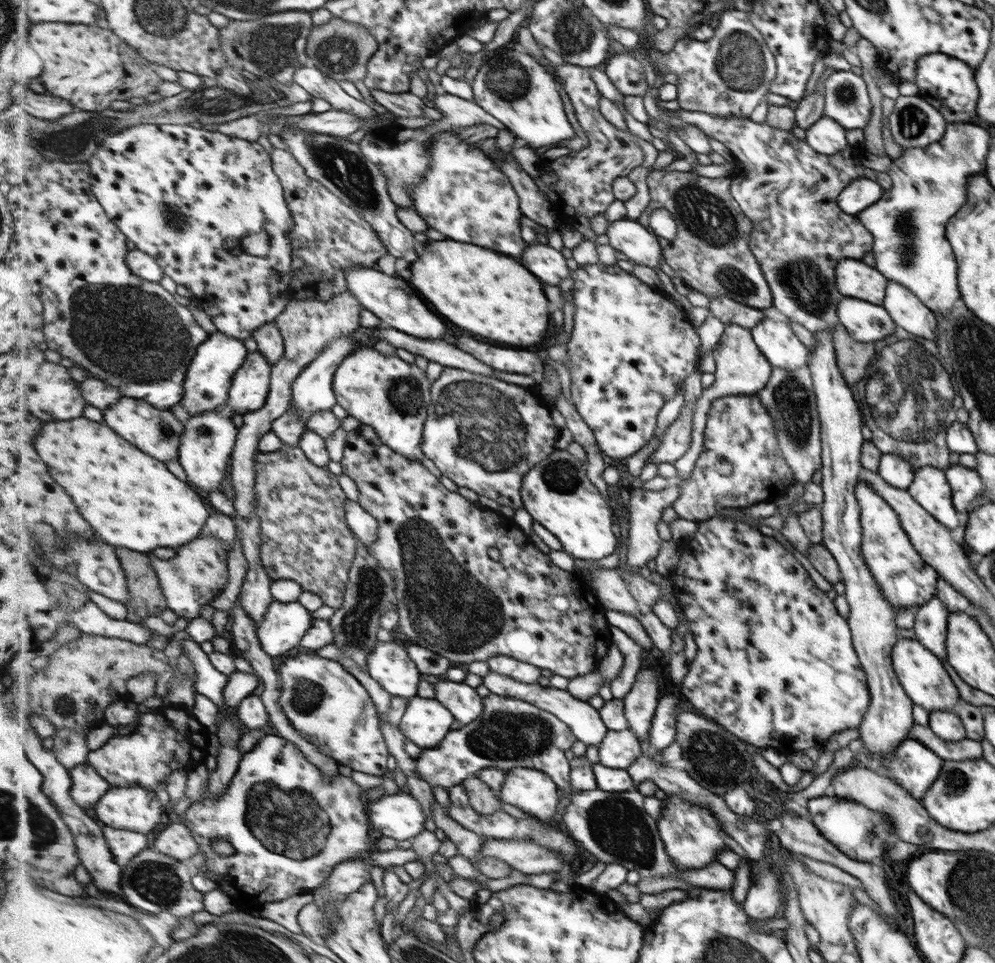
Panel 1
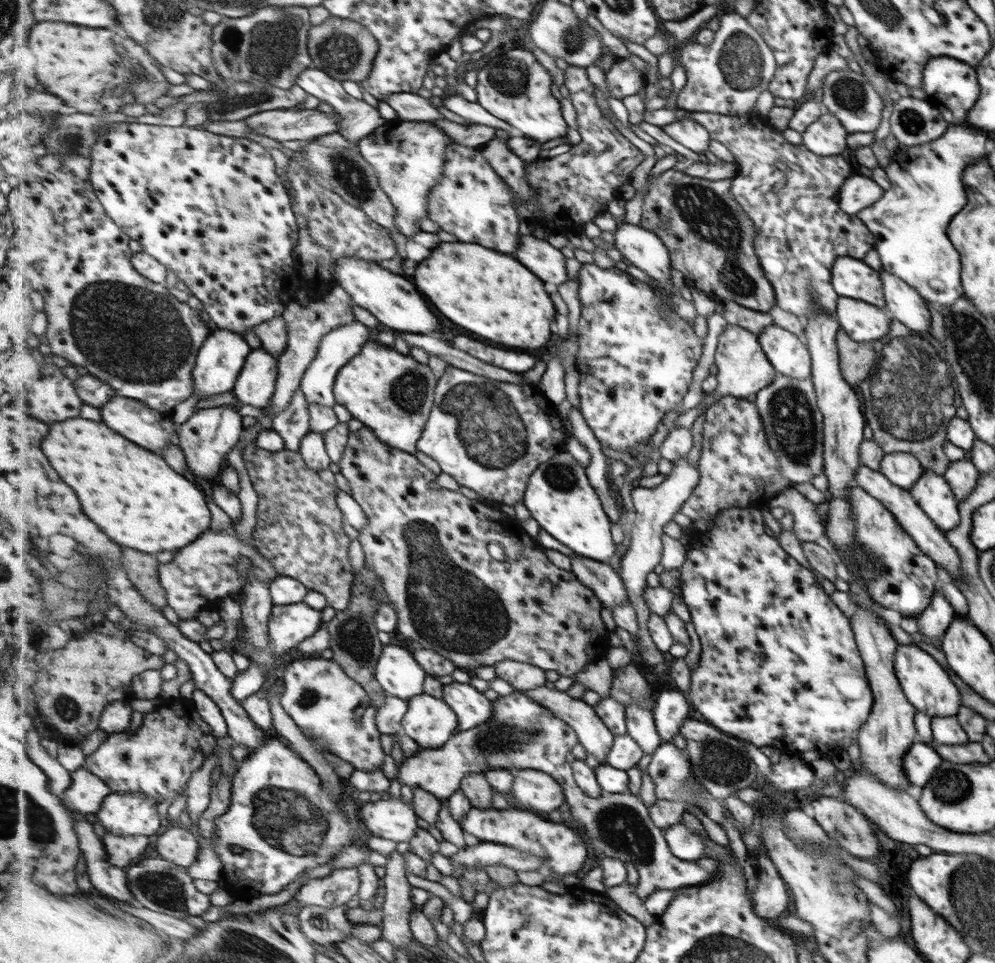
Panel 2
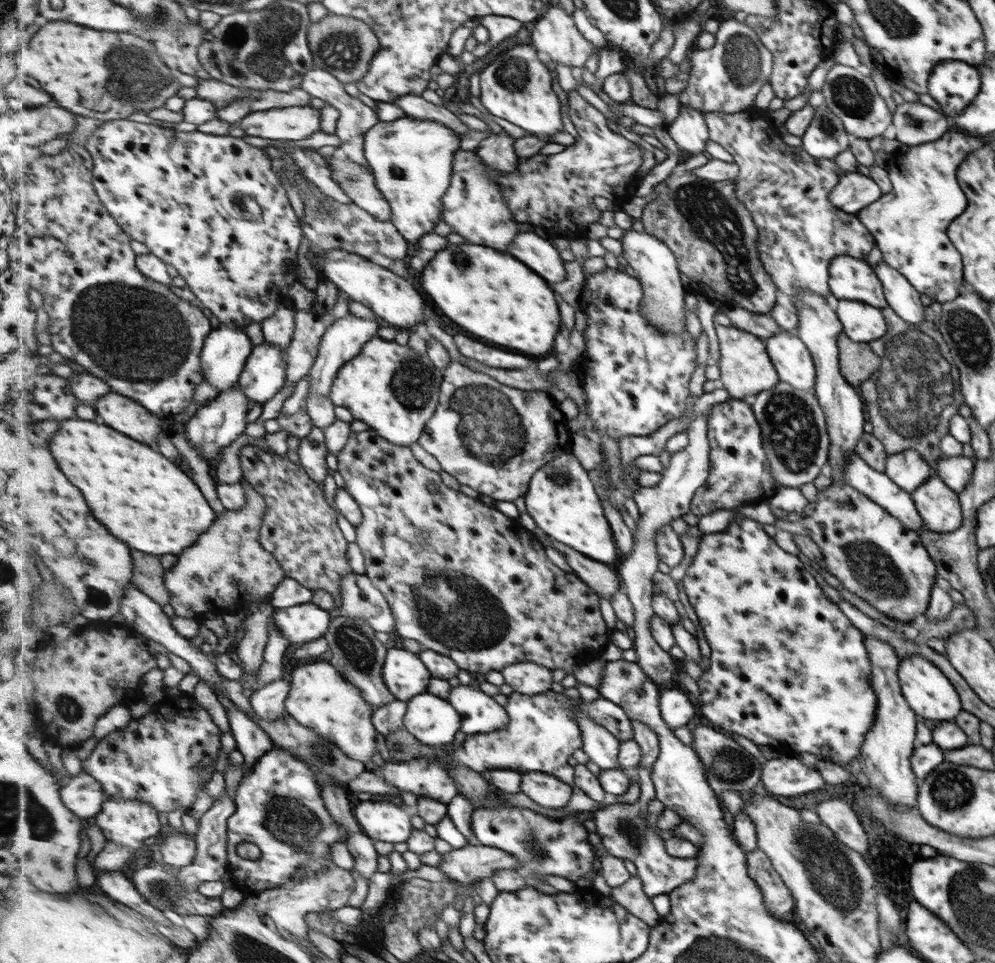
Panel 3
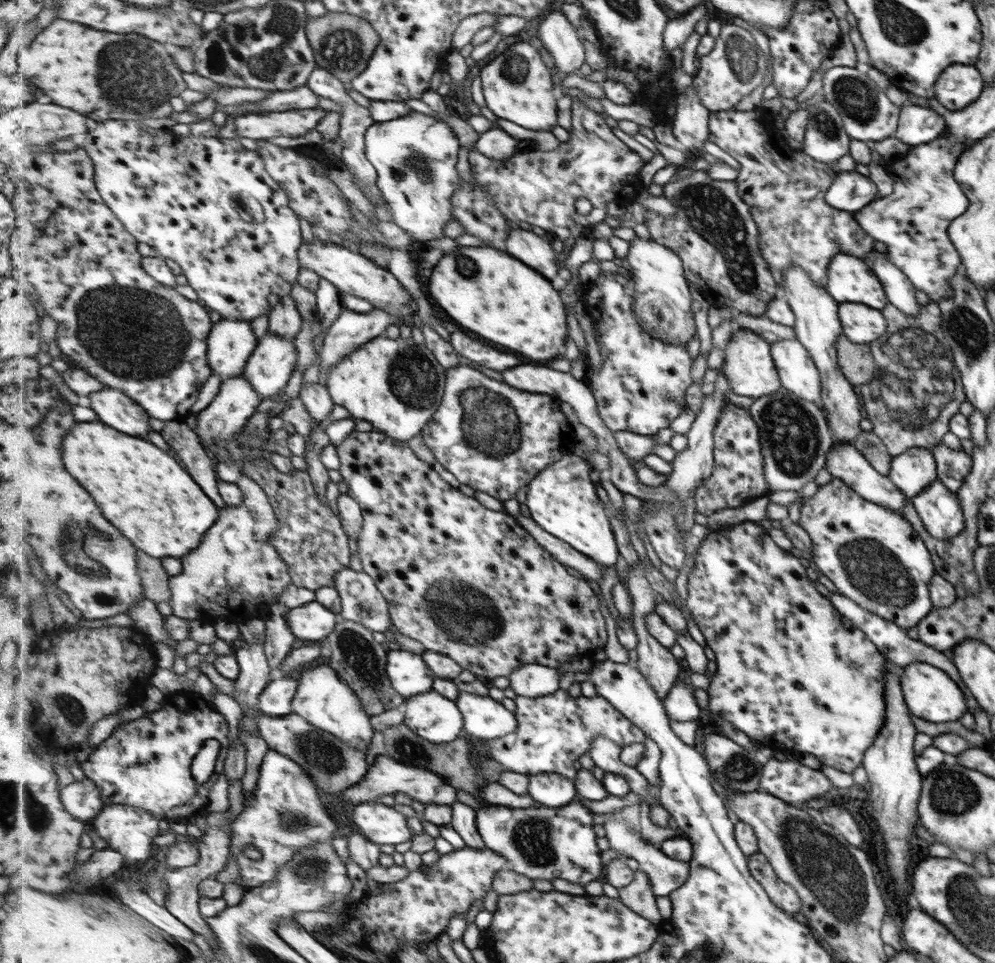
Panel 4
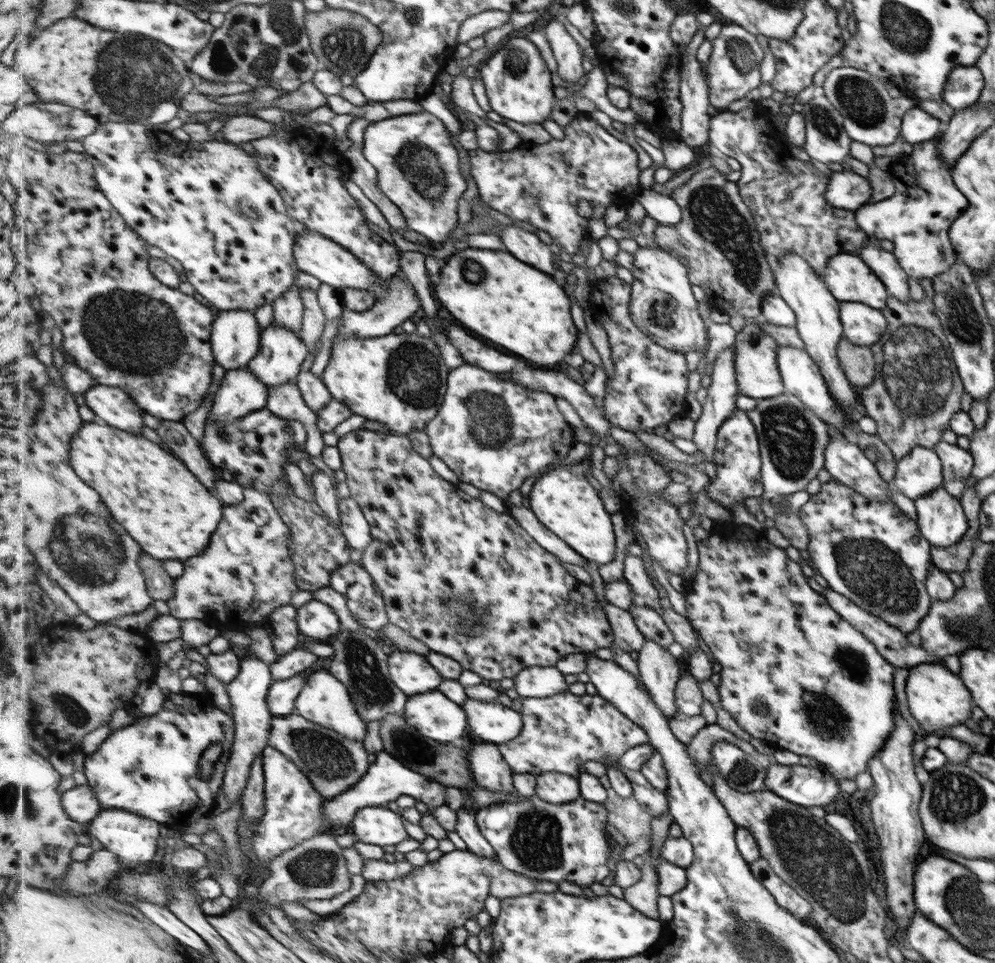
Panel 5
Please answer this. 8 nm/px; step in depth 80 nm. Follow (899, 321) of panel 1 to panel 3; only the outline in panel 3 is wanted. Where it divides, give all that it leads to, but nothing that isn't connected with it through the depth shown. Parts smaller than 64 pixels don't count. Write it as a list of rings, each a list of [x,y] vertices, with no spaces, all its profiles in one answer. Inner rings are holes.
[[[883,261],[872,266],[883,285],[884,299],[893,312],[909,324],[919,324],[924,317],[924,306],[919,301],[919,293],[907,279]]]

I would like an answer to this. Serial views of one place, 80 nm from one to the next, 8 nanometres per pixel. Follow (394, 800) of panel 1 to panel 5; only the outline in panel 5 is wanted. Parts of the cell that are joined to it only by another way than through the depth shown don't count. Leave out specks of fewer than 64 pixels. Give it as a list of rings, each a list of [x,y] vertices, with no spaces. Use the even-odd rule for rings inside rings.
[[[385,805],[362,808],[361,811],[358,811],[356,818],[353,819],[349,830],[354,834],[355,840],[379,847],[395,846],[409,838],[407,830],[405,830],[405,824],[403,824],[401,811],[395,813],[393,810],[387,809]]]

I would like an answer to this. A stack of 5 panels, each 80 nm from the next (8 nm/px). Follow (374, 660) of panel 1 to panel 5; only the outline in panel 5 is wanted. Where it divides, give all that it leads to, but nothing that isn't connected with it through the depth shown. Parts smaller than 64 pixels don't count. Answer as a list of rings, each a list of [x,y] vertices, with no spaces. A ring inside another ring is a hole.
[[[393,651],[388,663],[393,682],[409,696],[437,691],[445,679],[426,656],[414,652]]]

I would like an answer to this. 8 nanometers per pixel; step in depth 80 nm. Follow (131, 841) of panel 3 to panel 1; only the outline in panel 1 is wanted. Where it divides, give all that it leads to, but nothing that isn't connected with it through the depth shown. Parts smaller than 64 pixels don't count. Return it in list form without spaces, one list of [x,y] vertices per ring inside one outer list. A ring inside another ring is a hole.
[[[112,786],[94,807],[98,820],[119,829],[149,834],[163,818],[161,800],[142,786]]]

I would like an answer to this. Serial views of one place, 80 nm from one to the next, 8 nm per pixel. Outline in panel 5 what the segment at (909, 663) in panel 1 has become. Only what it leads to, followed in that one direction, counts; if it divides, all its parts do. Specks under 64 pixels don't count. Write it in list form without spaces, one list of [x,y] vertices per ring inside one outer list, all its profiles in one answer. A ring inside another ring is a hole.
[[[923,663],[909,667],[904,692],[907,694],[905,700],[909,700],[909,712],[913,712],[913,718],[925,732],[921,737],[940,734],[949,726],[964,724],[971,714],[968,688],[941,664]]]

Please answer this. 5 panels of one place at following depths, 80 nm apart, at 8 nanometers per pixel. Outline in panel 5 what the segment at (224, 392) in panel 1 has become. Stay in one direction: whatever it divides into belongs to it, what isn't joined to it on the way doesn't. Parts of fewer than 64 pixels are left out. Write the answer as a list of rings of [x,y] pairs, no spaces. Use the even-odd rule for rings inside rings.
[[[241,309],[220,311],[212,326],[216,362],[226,371],[247,367],[260,351],[262,334],[256,313]]]

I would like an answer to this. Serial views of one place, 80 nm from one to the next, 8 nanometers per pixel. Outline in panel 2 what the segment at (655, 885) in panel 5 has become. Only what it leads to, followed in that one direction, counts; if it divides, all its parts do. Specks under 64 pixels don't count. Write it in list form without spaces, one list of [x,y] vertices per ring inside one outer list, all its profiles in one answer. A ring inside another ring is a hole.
[[[623,883],[608,887],[605,896],[619,905],[631,916],[637,917],[647,928],[656,923],[659,916],[654,915],[646,905],[646,899],[637,896],[637,885]]]

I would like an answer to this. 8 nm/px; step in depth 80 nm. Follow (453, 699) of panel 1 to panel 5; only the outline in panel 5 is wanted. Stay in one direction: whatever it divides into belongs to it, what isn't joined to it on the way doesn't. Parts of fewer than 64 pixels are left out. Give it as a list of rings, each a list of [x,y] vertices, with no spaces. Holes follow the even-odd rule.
[[[467,698],[463,707],[468,716],[471,734],[487,743],[503,744],[515,740],[523,730],[522,714],[503,706],[499,701],[479,702]]]

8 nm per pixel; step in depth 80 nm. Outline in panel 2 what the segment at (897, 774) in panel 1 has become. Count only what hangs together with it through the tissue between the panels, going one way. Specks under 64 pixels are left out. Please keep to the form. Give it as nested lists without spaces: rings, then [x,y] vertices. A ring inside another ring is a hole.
[[[918,742],[912,744],[903,756],[904,775],[908,777],[910,786],[923,788],[940,763],[941,756],[932,745]]]

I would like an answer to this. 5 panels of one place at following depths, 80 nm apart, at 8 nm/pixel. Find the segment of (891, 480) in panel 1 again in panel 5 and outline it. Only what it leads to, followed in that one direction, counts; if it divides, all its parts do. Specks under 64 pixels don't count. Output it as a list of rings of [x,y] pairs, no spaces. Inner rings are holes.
[[[914,445],[908,454],[897,459],[891,487],[899,491],[903,496],[915,500],[920,496],[929,494],[942,483],[942,466],[939,457],[933,448]]]

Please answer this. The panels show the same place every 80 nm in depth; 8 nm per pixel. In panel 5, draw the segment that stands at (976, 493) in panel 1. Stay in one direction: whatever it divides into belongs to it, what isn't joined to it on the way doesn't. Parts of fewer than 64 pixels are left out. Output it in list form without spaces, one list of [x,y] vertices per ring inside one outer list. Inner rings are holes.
[[[943,441],[937,442],[933,449],[942,466],[943,480],[940,486],[958,499],[971,478],[972,456],[958,445]]]

